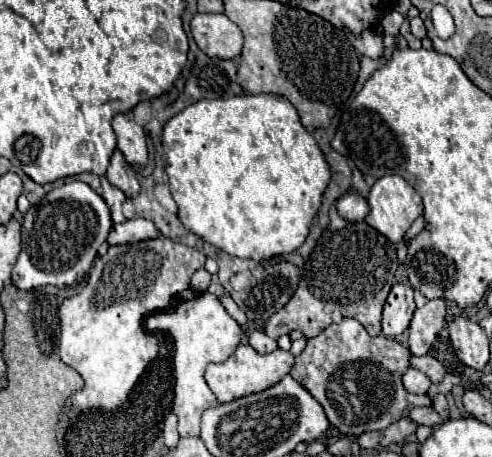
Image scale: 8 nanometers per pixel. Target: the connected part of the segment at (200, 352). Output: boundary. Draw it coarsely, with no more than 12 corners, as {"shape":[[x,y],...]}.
{"shape":[[214,293],[148,317],[174,339],[180,437],[218,401],[208,363],[228,359],[240,325]]}

